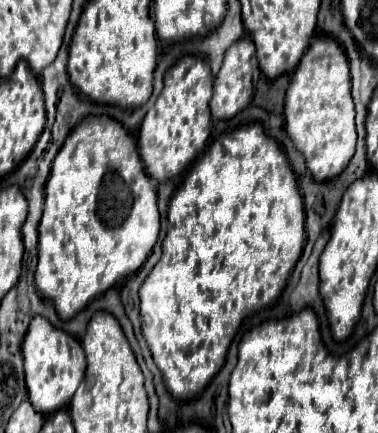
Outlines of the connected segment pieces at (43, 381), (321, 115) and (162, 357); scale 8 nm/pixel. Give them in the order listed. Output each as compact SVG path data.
M34 316L22 342L22 356L26 370L28 400L32 402L32 406L40 414L52 414L60 408L66 408L86 370L86 356L80 342L68 332L54 328L46 318Z
M316 36L290 80L284 106L286 132L304 154L314 180L336 178L354 154L356 128L350 86L348 58L340 44L328 36Z
M260 122L244 124L220 136L194 162L170 200L162 258L138 292L142 334L154 364L162 372L164 386L176 400L196 398L208 386L222 368L240 322L252 310L270 306L280 296L304 240L304 200L296 184L296 174L280 144L264 132Z

